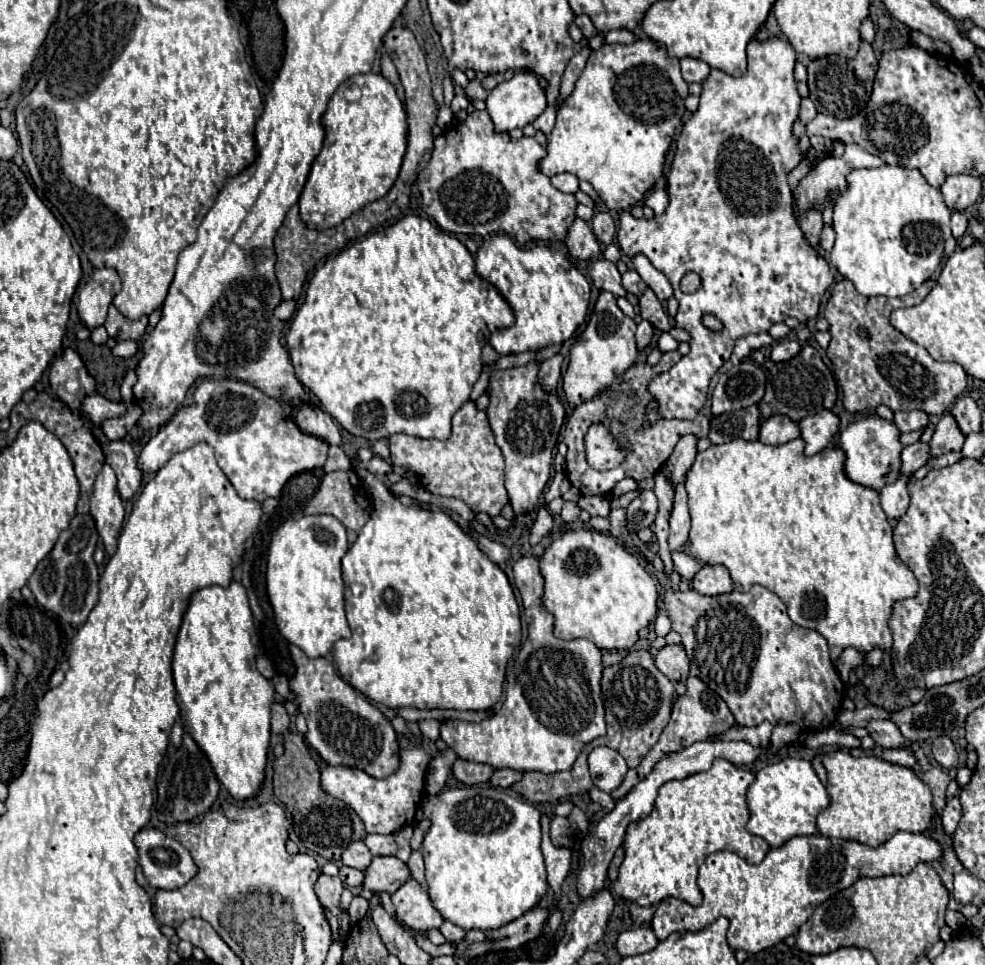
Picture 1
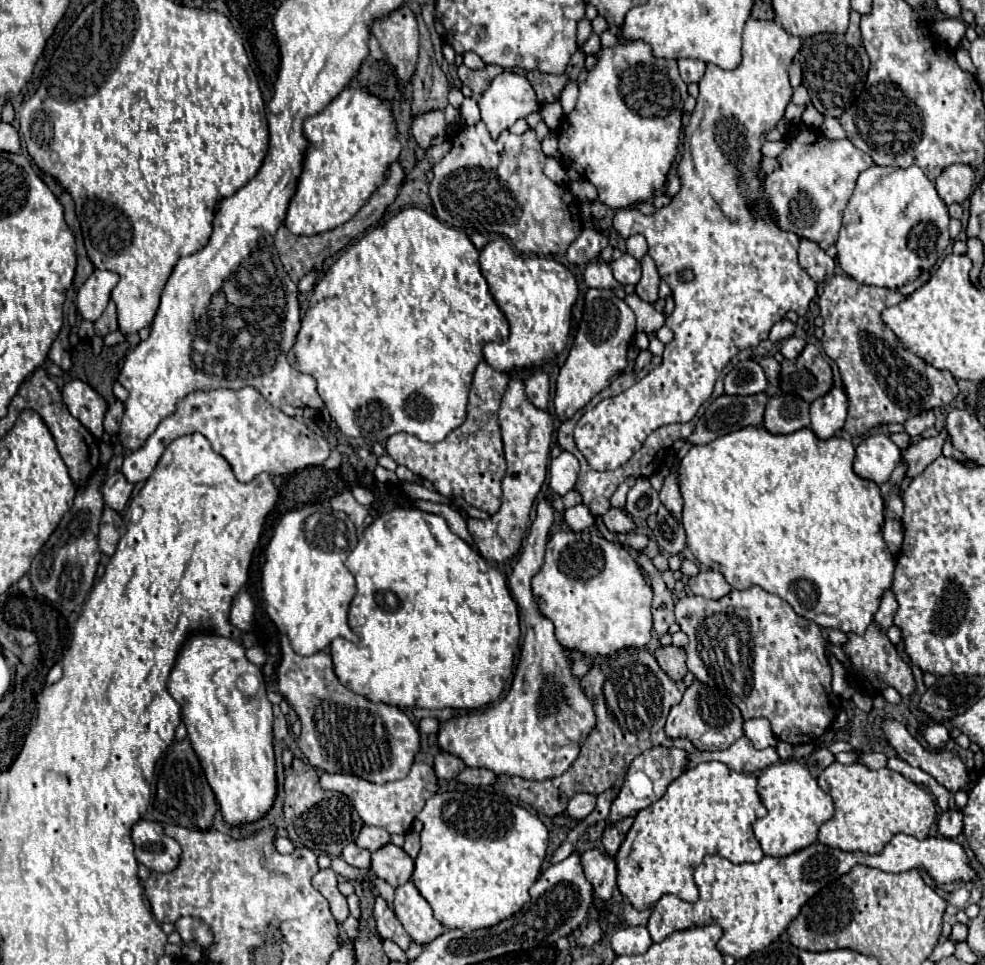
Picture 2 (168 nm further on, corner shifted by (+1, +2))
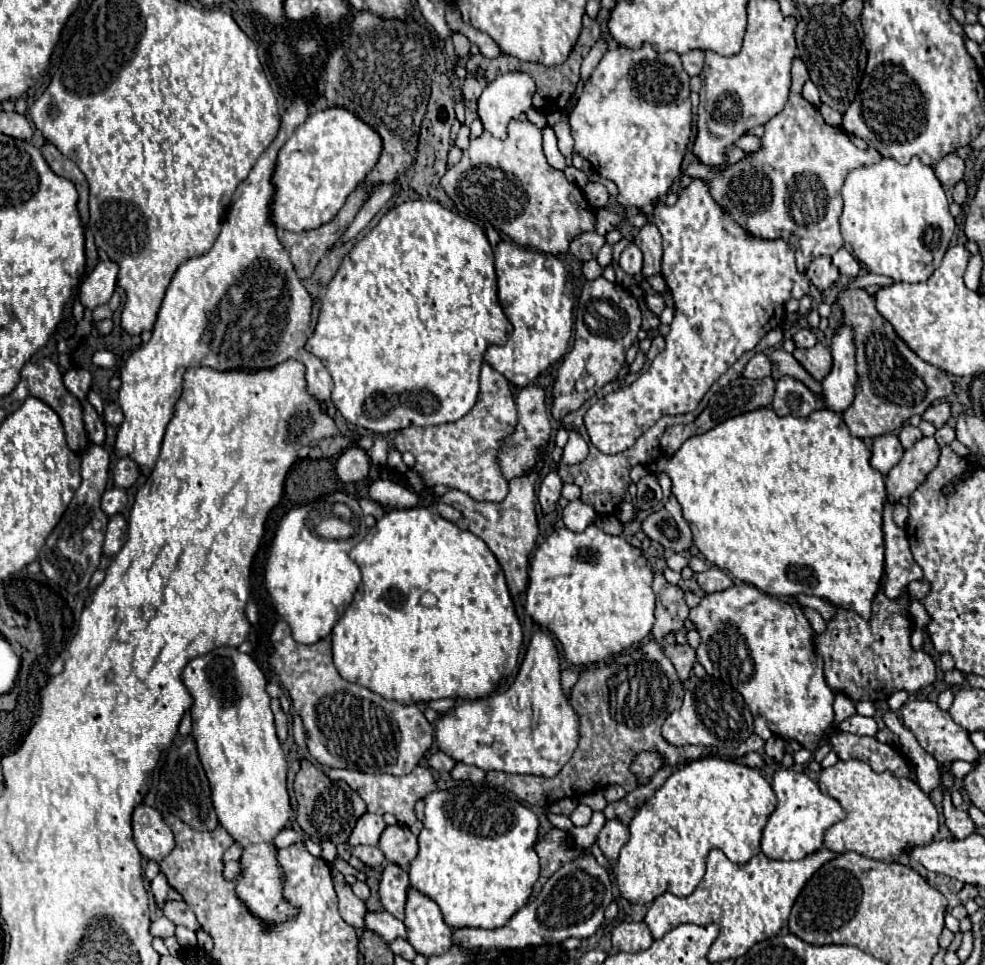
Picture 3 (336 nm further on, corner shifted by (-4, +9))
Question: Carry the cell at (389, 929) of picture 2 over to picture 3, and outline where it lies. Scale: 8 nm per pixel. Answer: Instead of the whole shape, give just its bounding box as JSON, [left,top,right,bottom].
[379,862,409,920]

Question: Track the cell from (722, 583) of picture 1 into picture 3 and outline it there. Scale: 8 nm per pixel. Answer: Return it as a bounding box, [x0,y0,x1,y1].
[697,566,733,592]

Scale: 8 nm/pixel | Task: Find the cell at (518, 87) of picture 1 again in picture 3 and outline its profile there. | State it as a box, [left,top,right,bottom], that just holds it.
[479,72,535,140]

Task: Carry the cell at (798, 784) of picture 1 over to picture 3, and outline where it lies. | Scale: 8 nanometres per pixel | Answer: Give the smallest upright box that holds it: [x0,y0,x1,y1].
[761,768,845,860]

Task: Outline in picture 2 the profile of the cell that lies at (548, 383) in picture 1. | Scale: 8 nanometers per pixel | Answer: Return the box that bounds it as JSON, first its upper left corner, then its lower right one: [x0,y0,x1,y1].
[526,369,550,409]

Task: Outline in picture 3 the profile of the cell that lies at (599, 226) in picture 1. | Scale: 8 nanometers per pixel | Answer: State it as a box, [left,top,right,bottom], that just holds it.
[583,182,609,208]

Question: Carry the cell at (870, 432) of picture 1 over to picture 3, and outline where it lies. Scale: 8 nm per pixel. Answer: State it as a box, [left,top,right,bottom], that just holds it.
[871,434,903,474]

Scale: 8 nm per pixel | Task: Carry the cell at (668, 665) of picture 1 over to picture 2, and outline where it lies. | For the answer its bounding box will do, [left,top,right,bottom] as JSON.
[654,647,686,681]

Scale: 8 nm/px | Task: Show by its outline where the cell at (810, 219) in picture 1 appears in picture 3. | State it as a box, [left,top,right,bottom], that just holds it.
[807,256,839,292]

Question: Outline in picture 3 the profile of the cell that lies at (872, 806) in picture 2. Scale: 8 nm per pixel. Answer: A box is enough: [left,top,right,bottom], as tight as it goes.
[819,760,937,864]

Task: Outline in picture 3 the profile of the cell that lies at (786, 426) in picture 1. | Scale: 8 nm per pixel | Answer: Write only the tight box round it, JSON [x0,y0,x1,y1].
[773,376,817,416]

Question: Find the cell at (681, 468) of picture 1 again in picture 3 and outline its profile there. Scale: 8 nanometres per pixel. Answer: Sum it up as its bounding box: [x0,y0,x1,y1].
[641,496,691,552]

